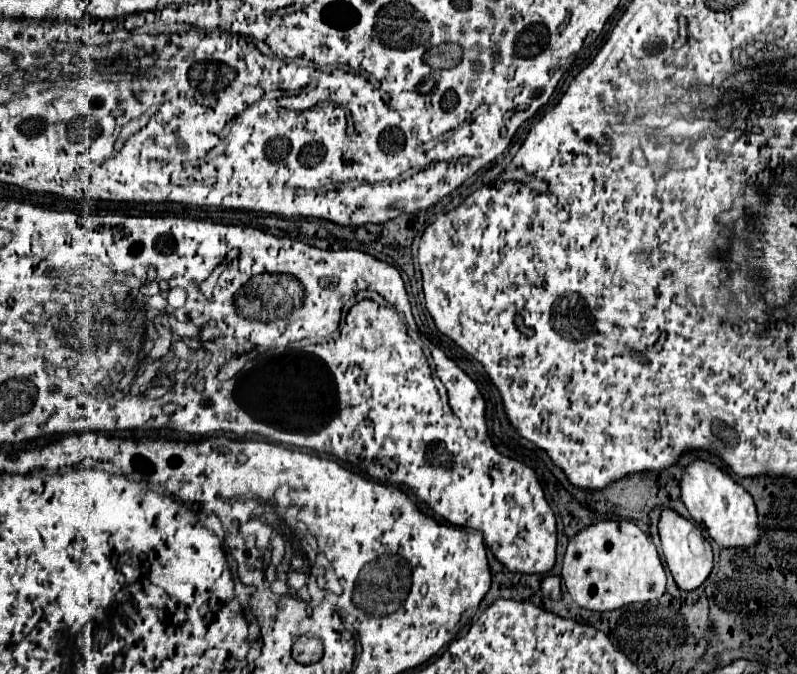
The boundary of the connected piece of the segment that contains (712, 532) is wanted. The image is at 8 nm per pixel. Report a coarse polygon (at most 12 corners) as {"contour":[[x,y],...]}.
{"contour":[[694,459],[680,479],[692,521],[720,547],[756,543],[750,493]]}

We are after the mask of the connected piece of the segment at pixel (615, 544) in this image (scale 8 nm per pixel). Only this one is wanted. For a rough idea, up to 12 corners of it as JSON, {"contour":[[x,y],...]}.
{"contour":[[606,519],[568,543],[562,579],[592,611],[658,599],[652,537]]}

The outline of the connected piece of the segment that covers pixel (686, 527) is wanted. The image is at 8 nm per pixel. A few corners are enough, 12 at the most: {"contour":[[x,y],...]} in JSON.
{"contour":[[670,507],[658,521],[662,553],[676,585],[692,591],[712,569],[712,549],[694,555],[696,527]]}

